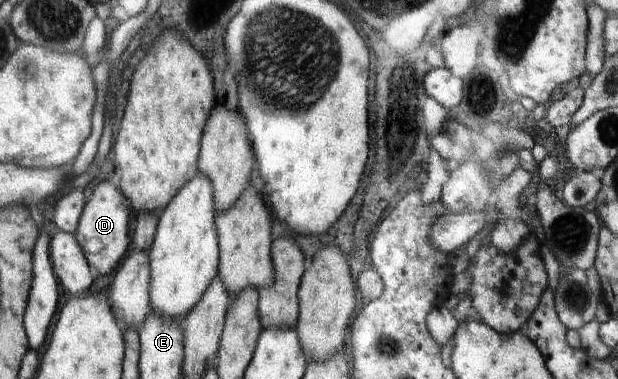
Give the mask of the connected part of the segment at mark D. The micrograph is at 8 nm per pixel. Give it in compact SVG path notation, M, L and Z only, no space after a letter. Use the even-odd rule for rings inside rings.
M106 180L93 188L93 194L88 205L84 207L83 217L76 231L77 238L81 238L81 246L85 246L84 254L89 254L89 262L101 276L111 274L129 250L129 214L125 210L125 198L109 182L110 180Z

